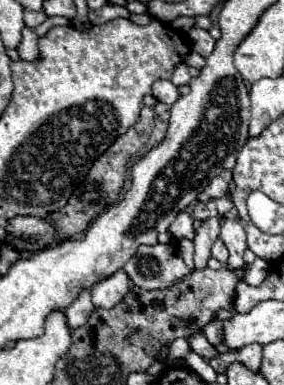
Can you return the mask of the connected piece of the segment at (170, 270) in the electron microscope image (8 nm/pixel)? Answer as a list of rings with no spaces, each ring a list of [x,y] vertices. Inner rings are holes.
[[[177,241],[139,247],[137,255],[125,263],[123,271],[135,287],[143,287],[147,291],[171,287],[171,283],[177,283],[191,273],[181,259]]]

